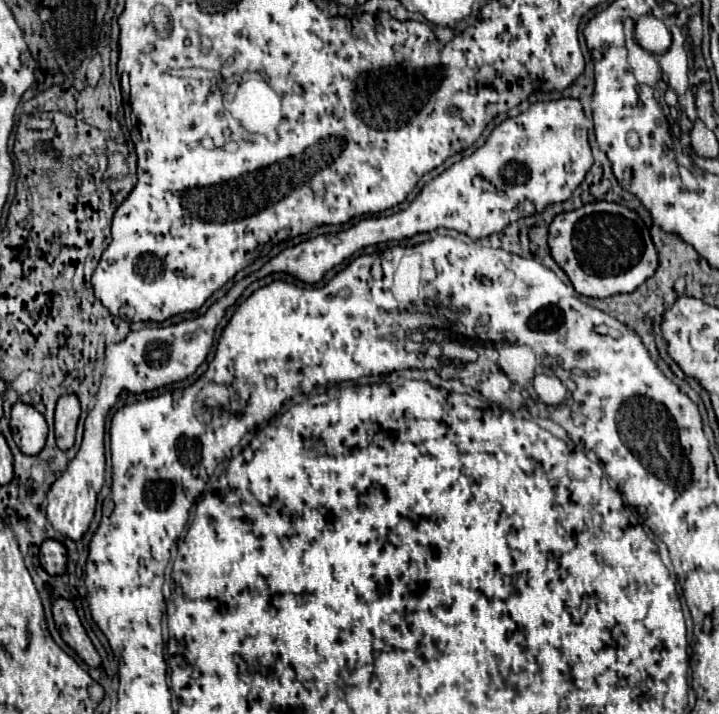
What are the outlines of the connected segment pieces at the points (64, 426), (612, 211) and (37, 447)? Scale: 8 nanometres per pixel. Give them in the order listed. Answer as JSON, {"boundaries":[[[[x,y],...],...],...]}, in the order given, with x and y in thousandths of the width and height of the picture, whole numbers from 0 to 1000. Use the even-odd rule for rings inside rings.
{"boundaries":[[[[86,555],[78,566],[78,622],[83,630],[97,630],[103,625],[106,594],[111,585],[111,563],[106,555]]],[[[821,283],[804,294],[776,300],[765,314],[762,345],[798,406],[821,417],[882,409],[915,375],[915,356],[898,314],[882,294],[854,283]]],[[[31,563],[19,566],[14,599],[17,599],[17,613],[22,625],[33,636],[47,639],[61,627],[67,597],[64,597],[61,583],[50,571]]]]}

